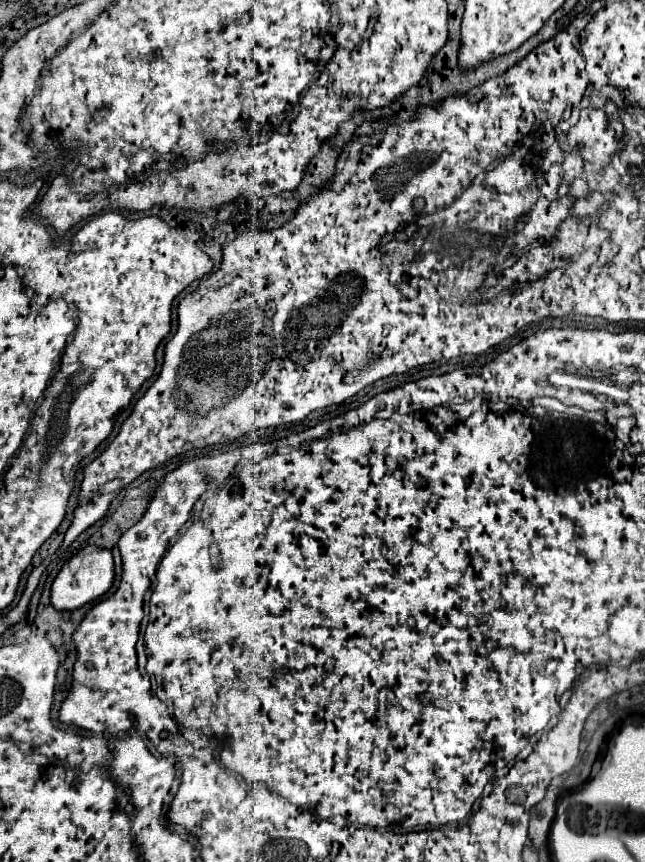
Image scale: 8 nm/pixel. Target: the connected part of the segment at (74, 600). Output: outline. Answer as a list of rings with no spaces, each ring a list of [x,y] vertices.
[[[87,545],[89,549],[79,551],[71,561],[67,561],[59,575],[55,577],[51,585],[51,603],[55,609],[79,609],[85,603],[97,601],[101,595],[105,595],[113,585],[113,557],[109,549]]]

